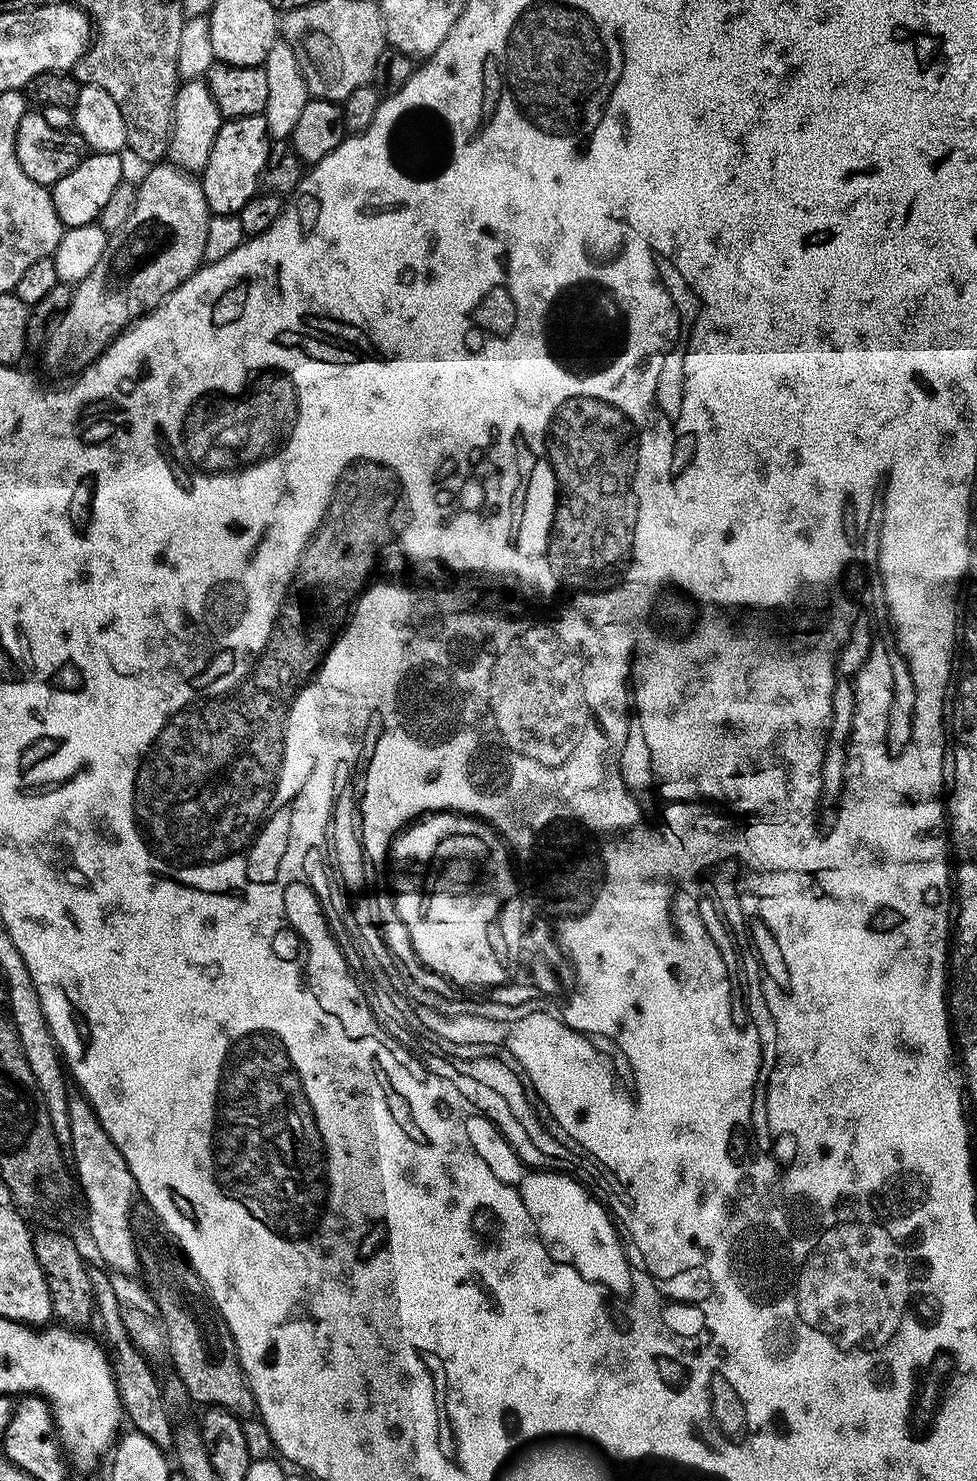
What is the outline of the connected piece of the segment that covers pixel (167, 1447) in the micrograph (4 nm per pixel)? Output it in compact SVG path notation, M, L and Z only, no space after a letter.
M89 1267L87 1274L92 1283L92 1296L96 1299L98 1320L104 1323L102 1340L110 1353L112 1373L118 1386L120 1404L124 1407L124 1416L127 1423L129 1420L132 1423L129 1425L135 1431L146 1434L146 1438L150 1438L150 1442L154 1442L154 1446L158 1446L166 1454L171 1453L173 1451L174 1421L172 1422L168 1417L168 1408L164 1405L164 1392L160 1389L155 1374L152 1373L151 1366L153 1365L149 1358L136 1348L126 1332L126 1327L122 1324L117 1295L114 1294L111 1285L111 1275L103 1267L100 1268Z

